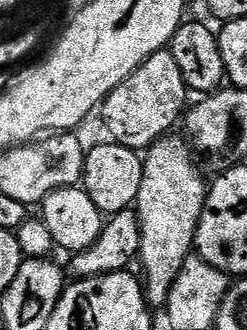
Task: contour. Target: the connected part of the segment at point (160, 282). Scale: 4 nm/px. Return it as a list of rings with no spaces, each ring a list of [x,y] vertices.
[[[164,136],[146,151],[141,192],[137,192],[134,204],[141,228],[141,248],[137,262],[143,265],[143,295],[152,308],[166,307],[173,280],[177,280],[185,260],[192,257],[196,249],[201,212],[207,209],[209,186],[203,183],[195,167],[192,147],[186,137],[175,137]]]

